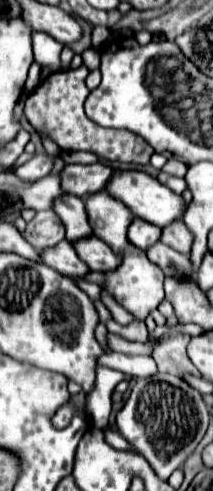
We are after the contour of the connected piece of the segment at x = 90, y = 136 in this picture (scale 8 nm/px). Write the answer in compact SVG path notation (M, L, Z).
M87 67L65 69L49 75L27 99L25 117L37 129L37 133L47 133L63 151L91 151L99 159L145 165L153 155L153 147L139 135L125 129L105 129L95 125L83 111L83 103L89 95L85 87L85 77L89 75Z

